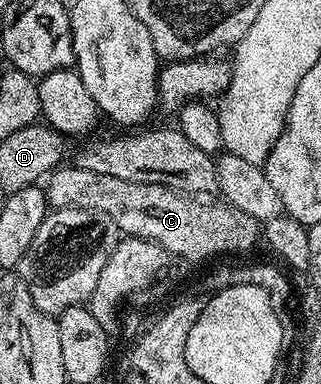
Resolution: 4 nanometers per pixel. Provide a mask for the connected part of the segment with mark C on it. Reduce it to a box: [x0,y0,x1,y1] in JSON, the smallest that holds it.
[43,165,259,260]

